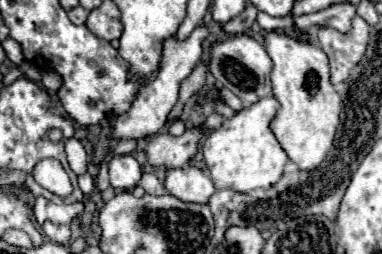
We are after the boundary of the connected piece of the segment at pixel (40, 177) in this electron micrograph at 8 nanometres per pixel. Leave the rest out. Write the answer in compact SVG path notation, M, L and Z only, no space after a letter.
M46 158L46 160L40 160L34 168L32 168L32 176L34 180L50 190L52 194L60 196L60 198L66 198L72 194L72 182L66 174L66 170L62 168L62 164L54 158Z

